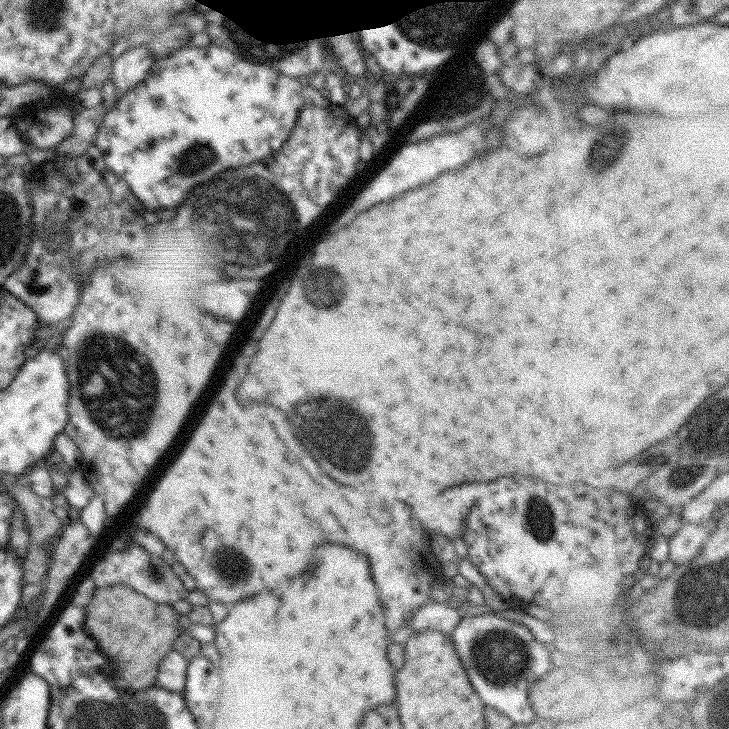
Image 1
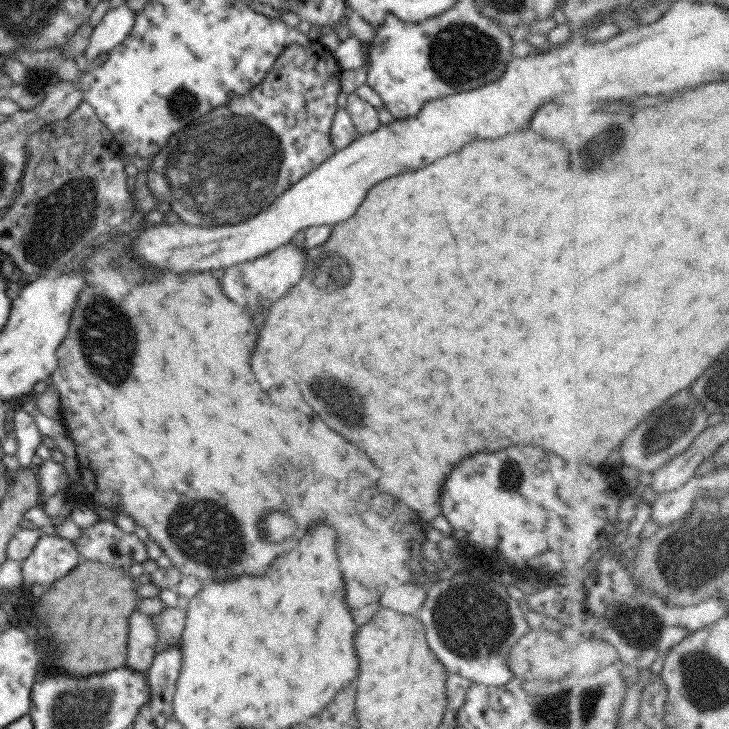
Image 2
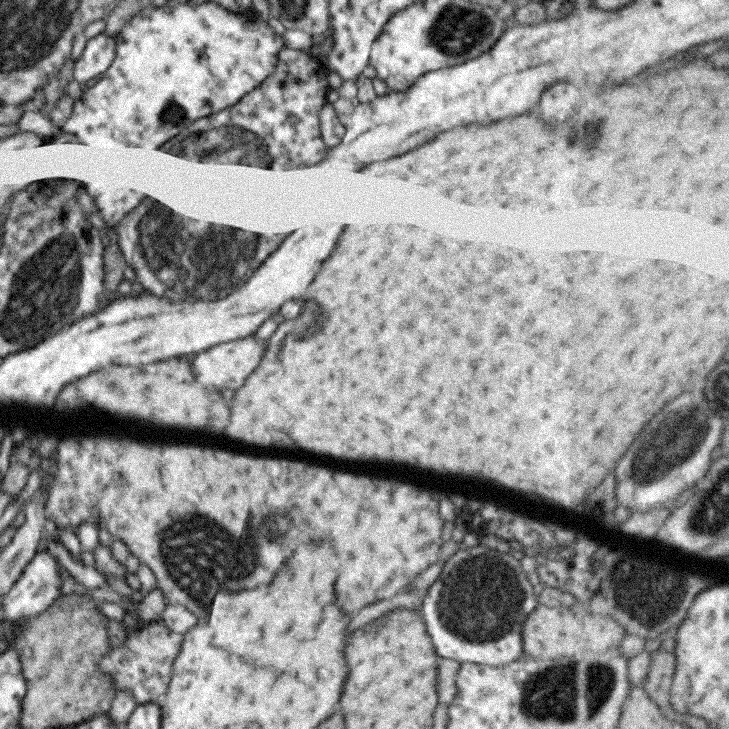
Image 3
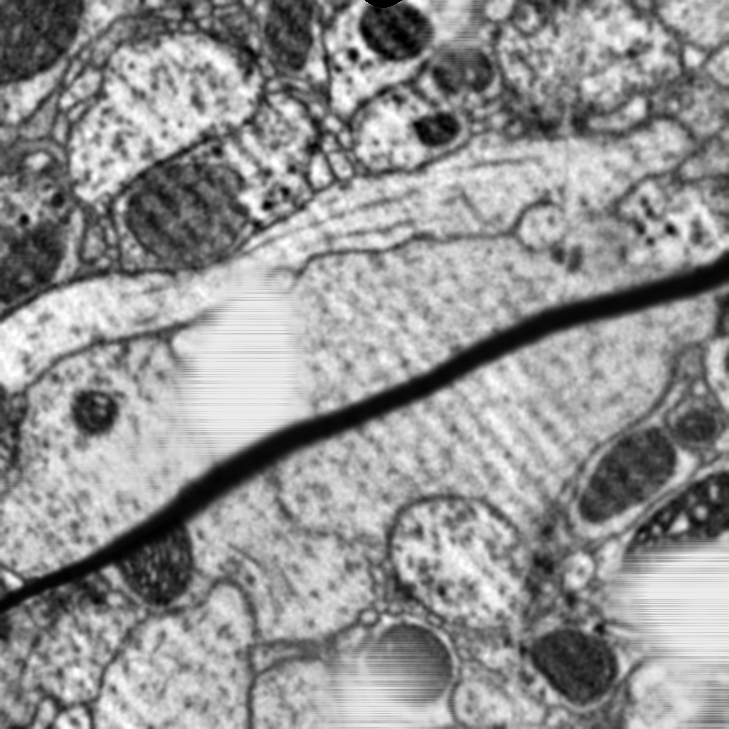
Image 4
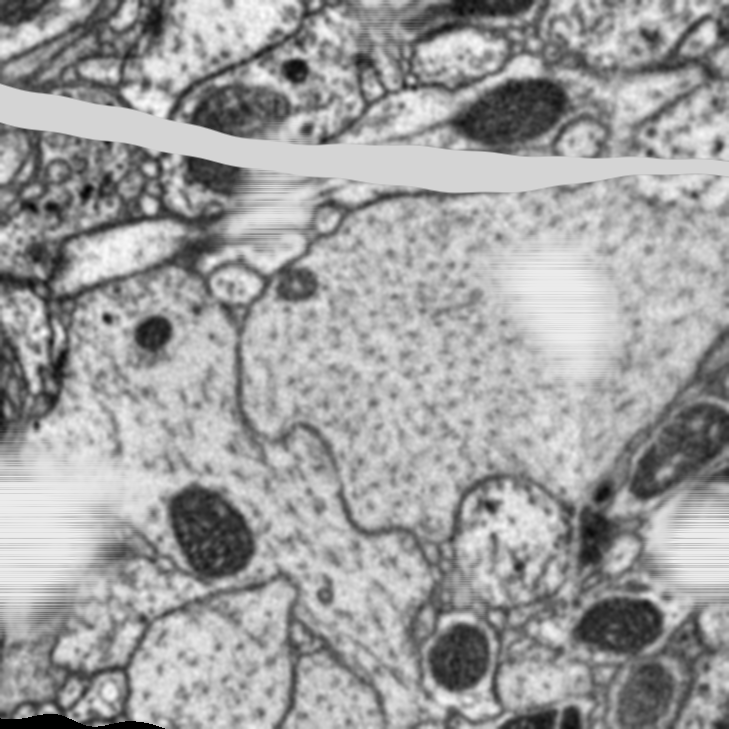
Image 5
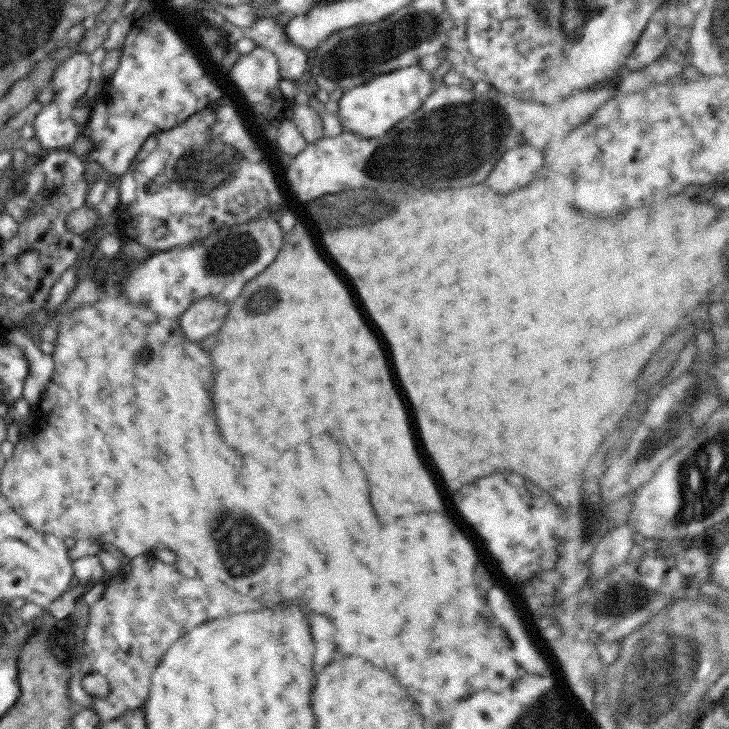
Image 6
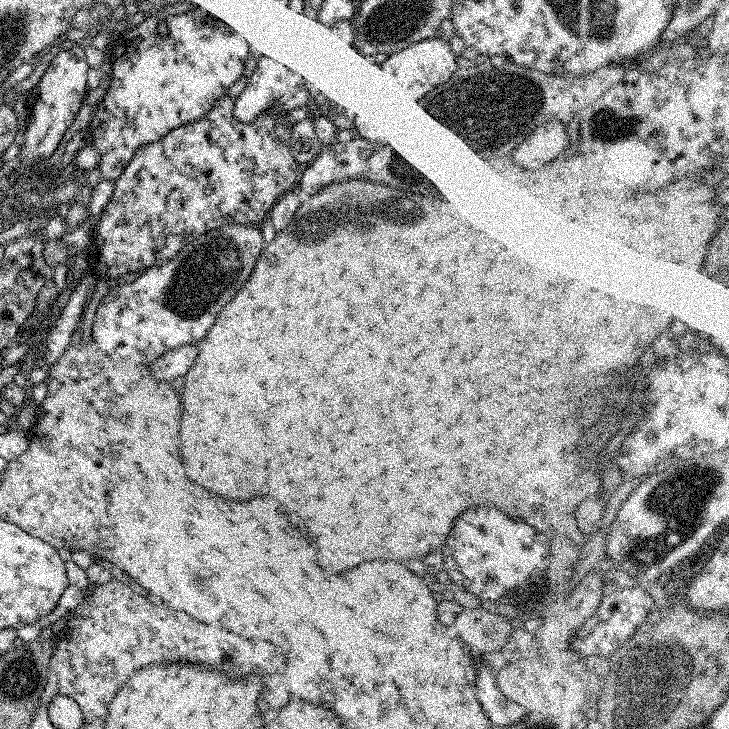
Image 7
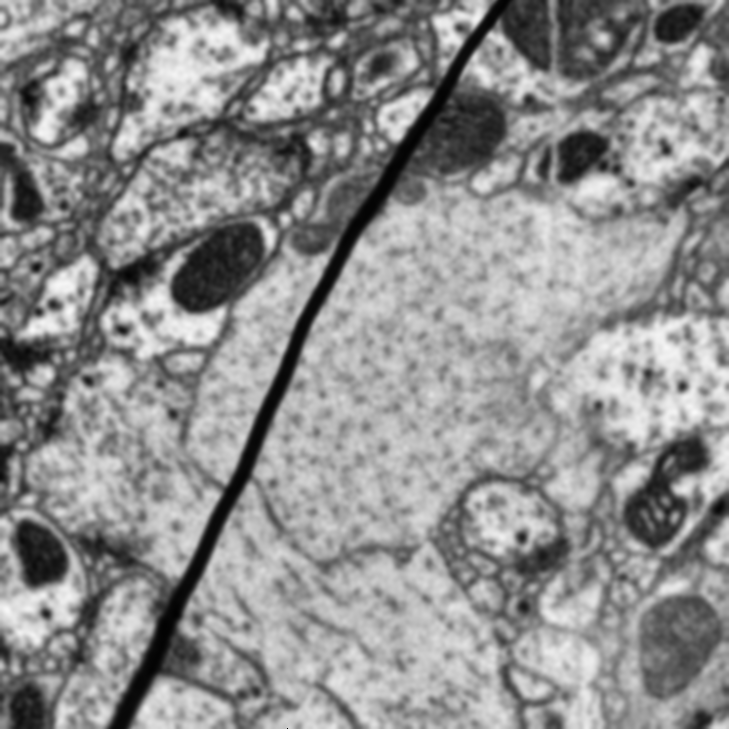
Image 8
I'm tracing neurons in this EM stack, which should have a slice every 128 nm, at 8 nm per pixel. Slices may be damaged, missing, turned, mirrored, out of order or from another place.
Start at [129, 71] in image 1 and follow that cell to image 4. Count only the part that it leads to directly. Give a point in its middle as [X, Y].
[89, 82]

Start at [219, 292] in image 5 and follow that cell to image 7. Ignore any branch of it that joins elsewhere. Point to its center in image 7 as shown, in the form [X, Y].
[171, 366]

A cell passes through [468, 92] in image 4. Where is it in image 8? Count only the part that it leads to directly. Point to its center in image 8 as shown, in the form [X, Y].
[382, 63]

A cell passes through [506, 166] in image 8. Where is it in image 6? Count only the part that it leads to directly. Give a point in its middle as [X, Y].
[517, 167]

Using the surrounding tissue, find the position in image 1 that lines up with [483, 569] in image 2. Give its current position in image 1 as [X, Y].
[511, 607]

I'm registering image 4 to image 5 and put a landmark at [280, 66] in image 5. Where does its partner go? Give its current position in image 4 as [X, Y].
[223, 153]

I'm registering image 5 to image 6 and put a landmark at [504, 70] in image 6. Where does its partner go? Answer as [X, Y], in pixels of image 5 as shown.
[570, 49]

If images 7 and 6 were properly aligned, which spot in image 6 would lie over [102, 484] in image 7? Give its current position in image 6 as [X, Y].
[115, 461]

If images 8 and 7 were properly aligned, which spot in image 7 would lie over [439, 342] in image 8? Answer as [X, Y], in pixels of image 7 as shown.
[447, 366]

